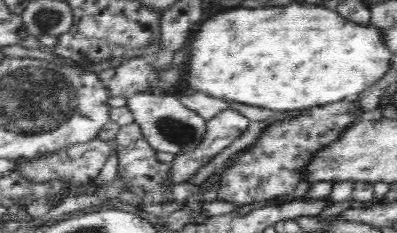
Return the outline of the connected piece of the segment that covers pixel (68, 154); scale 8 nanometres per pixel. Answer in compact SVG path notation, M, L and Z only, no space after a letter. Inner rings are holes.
M97 138L89 144L66 149L61 155L51 156L49 160L27 164L23 170L29 181L62 179L68 185L86 184L105 169L105 161L111 157L111 150L111 145Z

